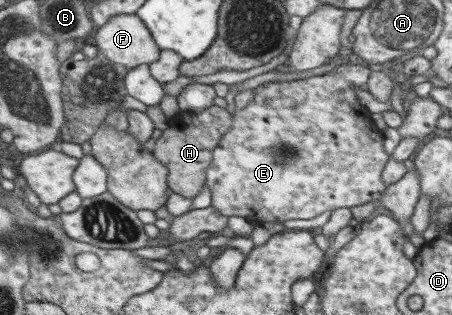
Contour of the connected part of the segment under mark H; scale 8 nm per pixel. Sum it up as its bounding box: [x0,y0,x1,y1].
[151,105,232,199]

